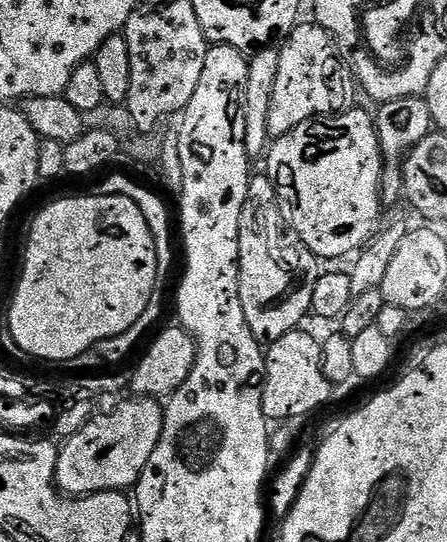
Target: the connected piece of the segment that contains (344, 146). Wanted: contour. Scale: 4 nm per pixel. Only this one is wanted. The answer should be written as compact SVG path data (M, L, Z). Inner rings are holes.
M349 110L347 112L338 112L331 116L318 116L315 120L302 122L302 126L294 126L294 130L290 130L290 134L275 137L266 152L266 161L268 160L266 175L272 179L272 184L276 188L276 194L279 196L281 205L283 205L287 215L290 217L290 223L294 231L300 235L304 245L324 262L327 262L327 260L336 260L339 256L350 255L349 257L351 257L357 250L363 249L364 245L372 239L374 233L377 231L378 225L381 223L380 208L382 209L382 201L380 199L380 175L384 169L384 157L380 155L376 121L371 111L356 111L357 110Z

